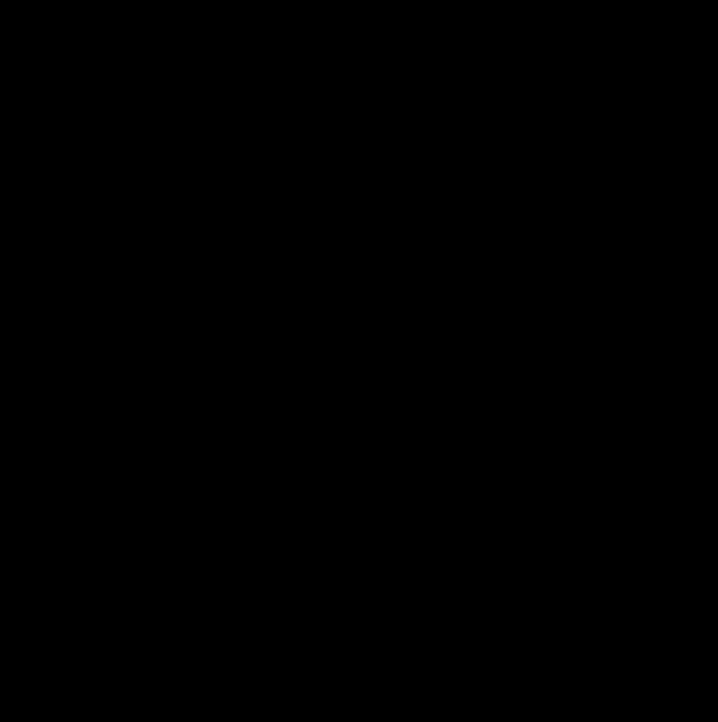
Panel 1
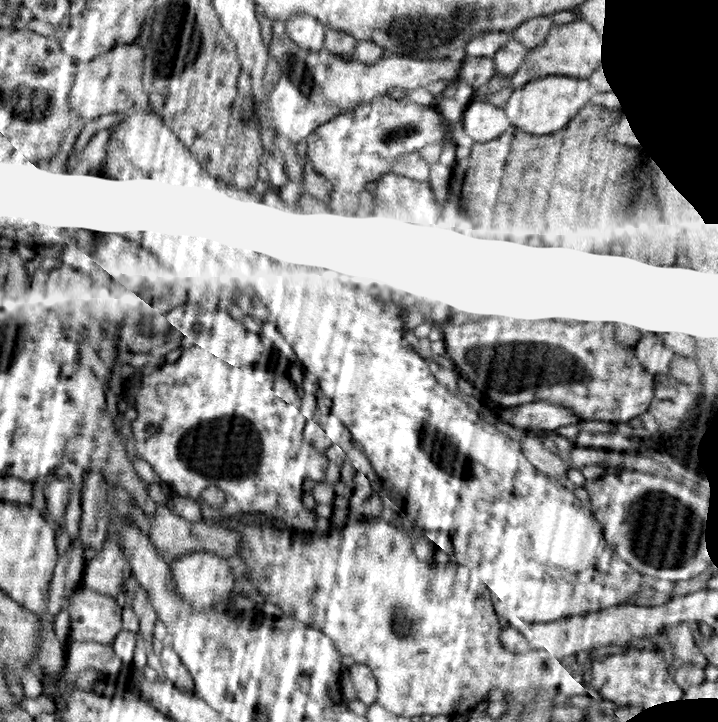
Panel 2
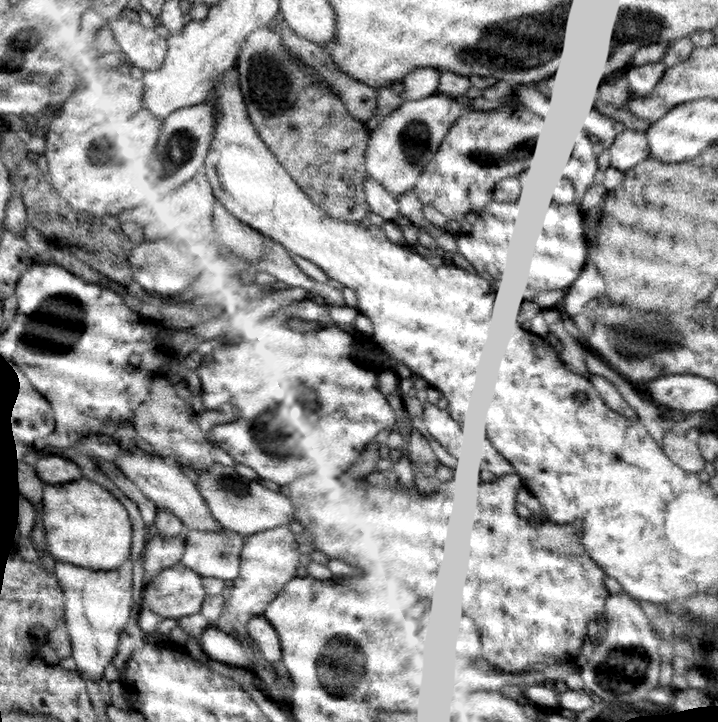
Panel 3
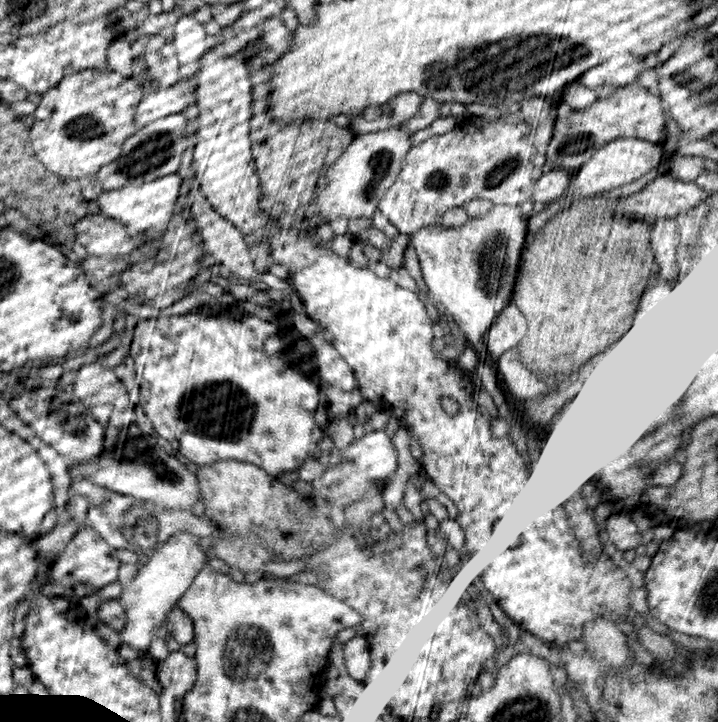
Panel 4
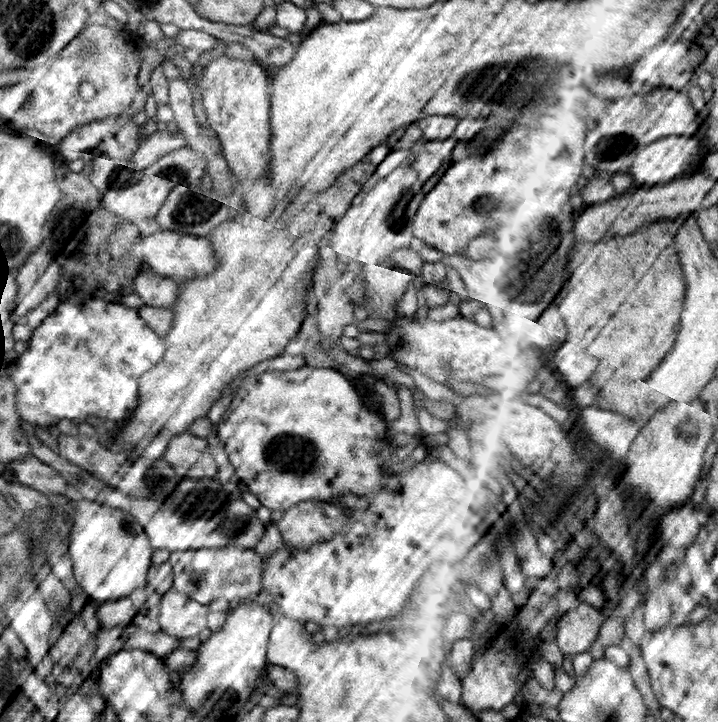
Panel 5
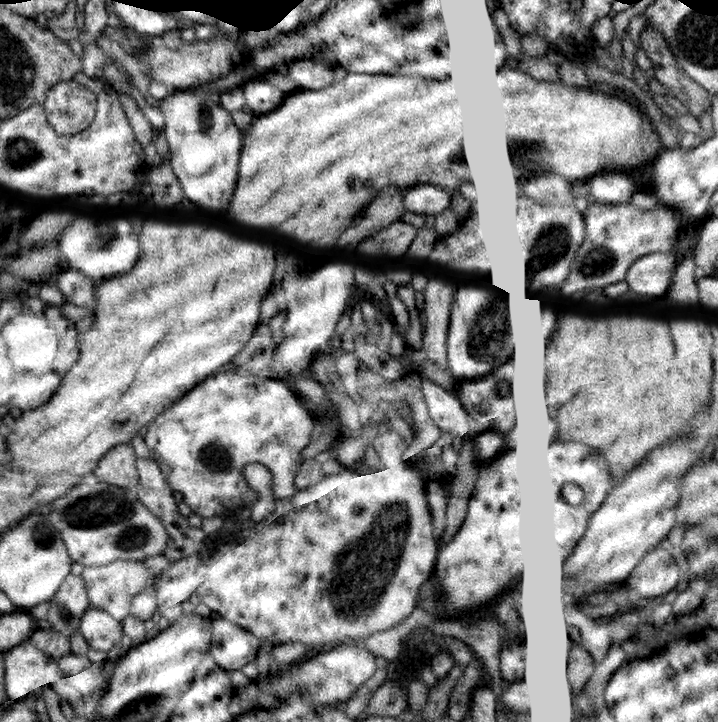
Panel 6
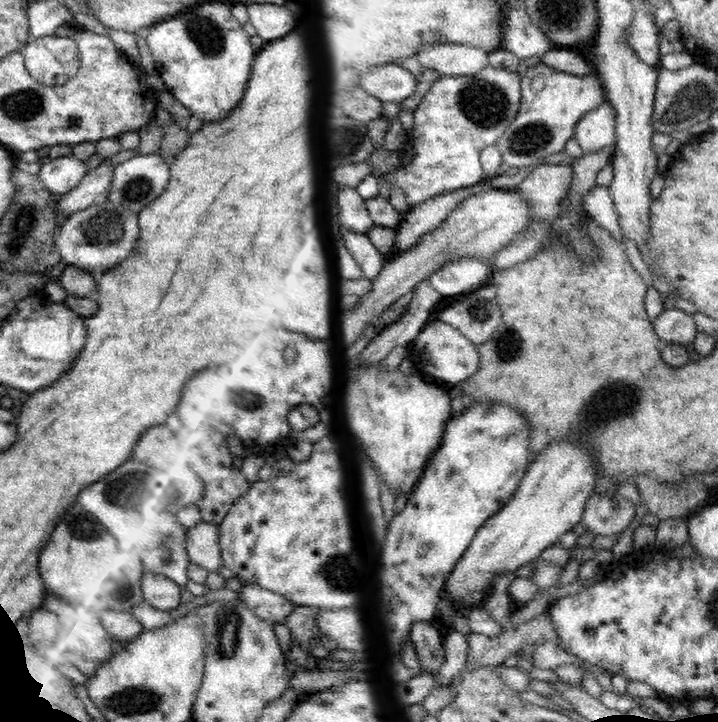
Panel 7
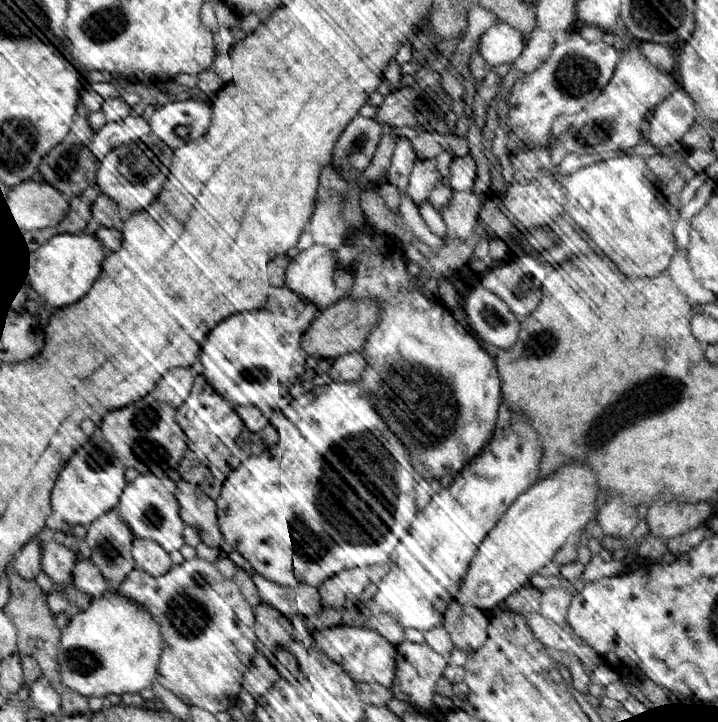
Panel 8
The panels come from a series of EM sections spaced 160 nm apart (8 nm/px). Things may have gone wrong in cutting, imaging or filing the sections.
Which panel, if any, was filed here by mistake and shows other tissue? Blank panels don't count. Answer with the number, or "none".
none

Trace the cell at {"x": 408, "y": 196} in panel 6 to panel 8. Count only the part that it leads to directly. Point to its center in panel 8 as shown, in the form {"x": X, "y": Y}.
{"x": 502, "y": 45}

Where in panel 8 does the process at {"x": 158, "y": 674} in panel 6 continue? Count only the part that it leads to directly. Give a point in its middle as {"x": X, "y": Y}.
{"x": 114, "y": 647}

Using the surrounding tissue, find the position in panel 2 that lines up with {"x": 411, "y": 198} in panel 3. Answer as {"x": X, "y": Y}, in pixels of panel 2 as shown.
{"x": 299, "y": 166}

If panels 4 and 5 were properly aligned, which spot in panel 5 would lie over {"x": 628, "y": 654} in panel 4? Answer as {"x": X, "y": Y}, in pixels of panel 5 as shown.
{"x": 706, "y": 641}

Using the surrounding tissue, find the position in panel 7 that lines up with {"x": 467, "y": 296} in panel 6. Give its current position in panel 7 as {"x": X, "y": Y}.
{"x": 446, "y": 234}

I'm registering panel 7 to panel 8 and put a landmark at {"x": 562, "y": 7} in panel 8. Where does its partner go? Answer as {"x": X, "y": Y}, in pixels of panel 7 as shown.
{"x": 463, "y": 29}

